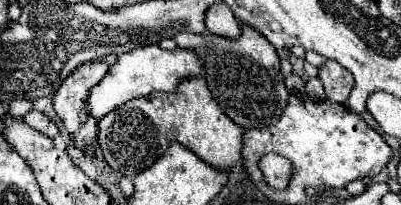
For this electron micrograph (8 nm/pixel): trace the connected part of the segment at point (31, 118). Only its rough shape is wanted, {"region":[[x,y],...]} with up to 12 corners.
{"region":[[30,110],[24,122],[54,138],[56,124],[42,112]]}

